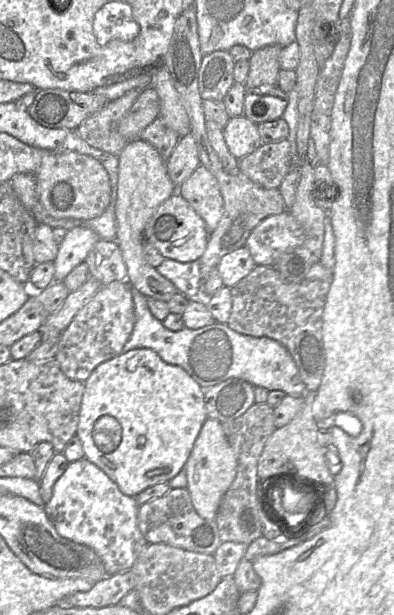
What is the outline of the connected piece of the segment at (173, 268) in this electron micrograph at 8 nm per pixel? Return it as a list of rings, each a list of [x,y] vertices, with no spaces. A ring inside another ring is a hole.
[[[165,259],[156,270],[166,279],[171,281],[179,293],[189,299],[201,299],[201,293],[194,295],[196,275],[201,275],[199,261],[181,263],[171,259]]]

